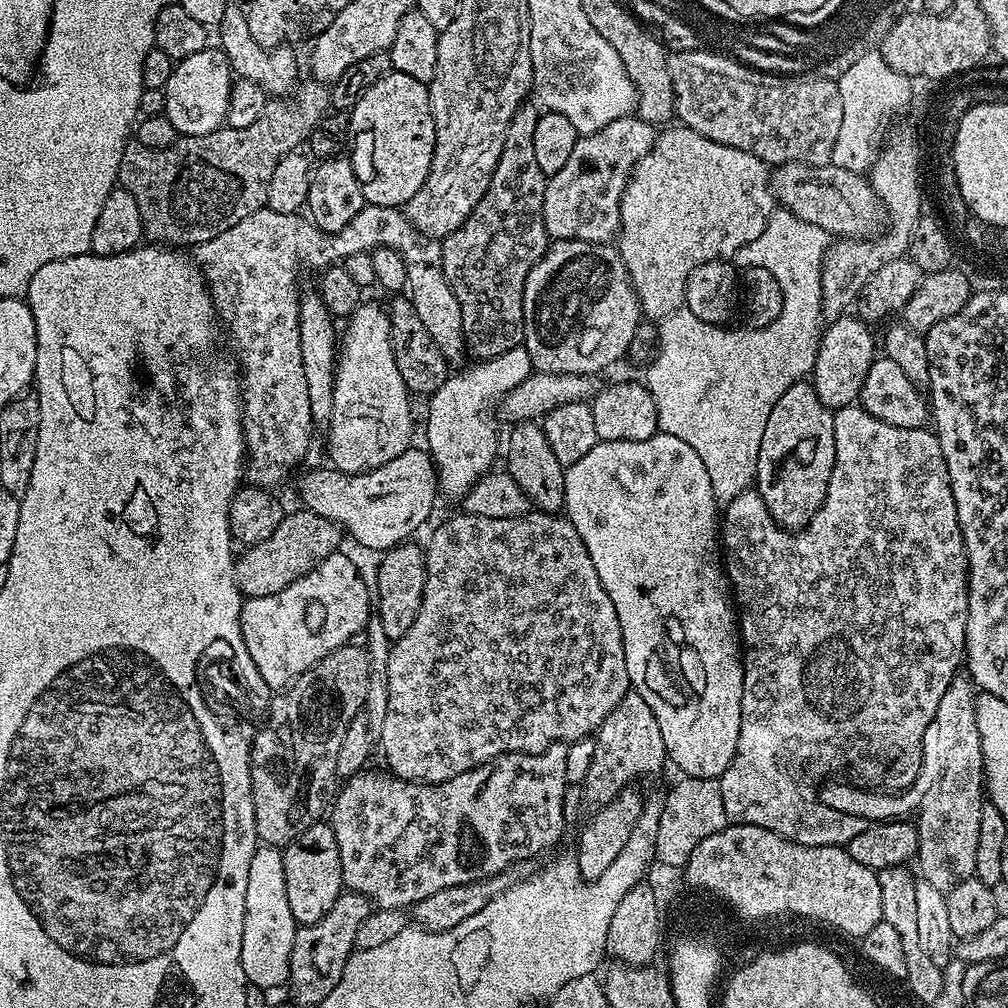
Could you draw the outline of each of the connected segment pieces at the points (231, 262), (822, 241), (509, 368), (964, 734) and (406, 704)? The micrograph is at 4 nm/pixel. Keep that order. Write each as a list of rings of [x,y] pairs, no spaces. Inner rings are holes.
[[[368,204],[357,216],[355,216],[349,224],[341,232],[323,232],[321,228],[316,227],[311,219],[305,218],[303,215],[291,212],[290,214],[278,214],[274,210],[270,210],[267,206],[259,208],[254,214],[250,214],[250,218],[242,218],[242,222],[238,222],[238,226],[230,226],[230,230],[222,230],[222,234],[218,234],[218,238],[210,238],[210,242],[202,242],[195,245],[191,249],[190,256],[198,265],[208,286],[209,292],[212,293],[212,307],[215,308],[219,323],[222,325],[223,331],[232,339],[232,344],[236,347],[234,351],[235,359],[238,361],[238,372],[240,381],[240,403],[242,405],[242,419],[244,421],[244,442],[246,445],[246,480],[249,485],[257,488],[275,489],[275,484],[280,484],[288,476],[288,471],[295,464],[304,464],[308,455],[309,448],[313,445],[312,428],[314,429],[314,421],[312,411],[310,410],[310,390],[306,386],[306,373],[302,370],[302,342],[300,341],[300,293],[302,285],[300,280],[300,263],[308,260],[308,264],[315,270],[323,270],[333,263],[332,260],[343,257],[346,250],[355,250],[357,252],[372,252],[377,248],[393,248],[396,252],[403,256],[406,262],[406,278],[408,279],[406,288],[410,293],[412,305],[418,308],[418,319],[422,321],[422,326],[426,326],[430,338],[434,338],[434,342],[442,350],[444,359],[449,365],[460,366],[465,363],[464,352],[466,356],[466,341],[464,338],[464,327],[462,326],[462,310],[458,298],[454,298],[454,290],[450,290],[450,282],[446,282],[446,270],[442,266],[442,244],[439,239],[421,236],[420,232],[414,225],[408,221],[408,217],[404,215],[400,208],[387,208],[386,206],[378,206],[377,204]]]
[[[773,211],[772,217],[766,222],[766,230],[762,230],[754,242],[746,242],[746,246],[736,252],[734,260],[740,266],[765,267],[778,280],[784,305],[774,322],[764,329],[721,326],[694,318],[687,306],[674,310],[659,321],[660,349],[648,373],[642,377],[654,398],[656,426],[661,432],[682,438],[682,442],[686,442],[686,446],[692,447],[698,453],[698,458],[702,458],[706,474],[710,474],[710,486],[717,505],[723,506],[738,498],[738,494],[746,491],[755,481],[758,450],[762,450],[762,433],[766,430],[766,422],[770,422],[774,402],[778,402],[778,398],[782,398],[790,386],[805,379],[812,371],[822,331],[820,267],[829,243],[828,233],[818,226],[810,226],[810,222],[802,222],[802,218],[789,212]]]
[[[521,346],[518,348],[511,348],[510,350],[506,350],[506,354],[502,354],[501,356],[489,356],[487,358],[481,359],[479,362],[476,362],[476,365],[473,368],[465,367],[463,370],[465,372],[460,372],[457,374],[449,375],[448,381],[444,383],[440,387],[437,392],[432,393],[430,399],[427,401],[428,404],[428,425],[424,428],[424,436],[428,439],[428,445],[426,445],[426,451],[429,456],[432,458],[432,463],[436,466],[436,471],[438,473],[438,492],[441,497],[444,496],[456,496],[456,498],[462,498],[464,495],[468,493],[470,490],[470,486],[474,486],[474,482],[478,482],[478,478],[480,476],[484,476],[495,464],[492,464],[496,460],[496,424],[498,425],[498,412],[497,408],[500,400],[504,395],[507,394],[510,390],[514,388],[514,386],[518,386],[518,382],[522,382],[528,377],[531,372],[533,372],[533,366],[530,362],[530,354],[526,349]],[[440,408],[445,408],[448,411],[448,424],[452,427],[452,440],[444,441],[440,440]]]
[[[960,674],[954,677],[950,686],[946,686],[946,694],[942,694],[942,702],[938,702],[938,710],[934,710],[930,726],[926,726],[926,738],[922,738],[922,766],[914,785],[915,791],[920,791],[920,817],[914,820],[916,833],[920,835],[920,845],[916,851],[920,860],[919,875],[923,883],[945,894],[976,871],[974,857],[978,855],[978,826],[982,826],[982,810],[986,803],[982,742],[978,738],[976,721],[977,695],[971,679]]]
[[[529,510],[518,518],[478,518],[467,514],[452,516],[444,520],[432,532],[432,537],[426,543],[424,553],[424,565],[428,571],[426,586],[422,594],[422,606],[418,606],[418,618],[414,618],[410,630],[402,634],[402,638],[395,640],[391,652],[388,654],[388,689],[390,690],[390,706],[386,710],[386,718],[382,722],[382,730],[378,734],[378,748],[384,751],[384,760],[387,771],[398,777],[400,780],[414,780],[425,784],[441,784],[443,780],[454,778],[463,772],[469,772],[471,768],[477,768],[480,764],[493,760],[495,756],[501,756],[507,752],[544,752],[552,744],[569,745],[573,740],[582,740],[591,737],[597,728],[602,726],[606,714],[622,702],[622,698],[630,690],[628,682],[628,671],[626,670],[626,654],[622,646],[622,626],[618,626],[618,614],[614,614],[614,602],[610,602],[610,594],[602,590],[602,582],[598,582],[598,570],[594,570],[594,562],[590,562],[590,554],[574,526],[567,518],[560,514]]]

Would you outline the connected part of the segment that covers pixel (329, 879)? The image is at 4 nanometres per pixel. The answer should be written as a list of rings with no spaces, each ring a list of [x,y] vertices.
[[[331,823],[312,824],[288,843],[283,853],[286,902],[290,902],[290,914],[294,914],[297,925],[316,923],[330,910],[344,888],[338,838],[334,838]]]

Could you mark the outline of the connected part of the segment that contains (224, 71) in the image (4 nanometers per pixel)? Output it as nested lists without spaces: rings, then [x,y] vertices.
[[[219,47],[203,48],[190,58],[175,61],[170,82],[166,82],[164,115],[180,136],[205,136],[218,130],[224,124],[226,106],[230,102],[230,90],[234,73]]]

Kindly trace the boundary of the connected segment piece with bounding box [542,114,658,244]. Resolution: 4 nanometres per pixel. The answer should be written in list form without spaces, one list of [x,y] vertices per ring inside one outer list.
[[[633,114],[614,118],[610,126],[589,136],[580,136],[566,166],[562,166],[558,174],[547,177],[542,218],[549,237],[552,240],[609,243],[620,230],[620,203],[632,176],[632,167],[650,151],[657,135],[653,125]]]

